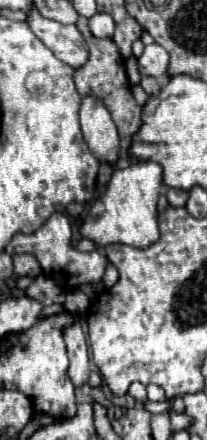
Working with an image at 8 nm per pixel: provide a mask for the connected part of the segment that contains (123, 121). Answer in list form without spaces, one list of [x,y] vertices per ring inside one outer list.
[[[78,17],[76,27],[84,35],[86,43],[88,43],[88,49],[90,49],[88,61],[74,71],[76,89],[78,89],[80,95],[94,95],[94,97],[104,101],[106,109],[112,115],[112,121],[118,127],[118,133],[120,133],[120,139],[122,139],[122,151],[126,151],[130,147],[132,133],[136,133],[136,129],[140,127],[140,105],[132,97],[130,83],[128,83],[128,77],[126,77],[126,69],[124,69],[124,59],[122,59],[122,55],[120,55],[120,51],[114,45],[112,39],[96,39],[96,37],[92,37],[86,17]]]

